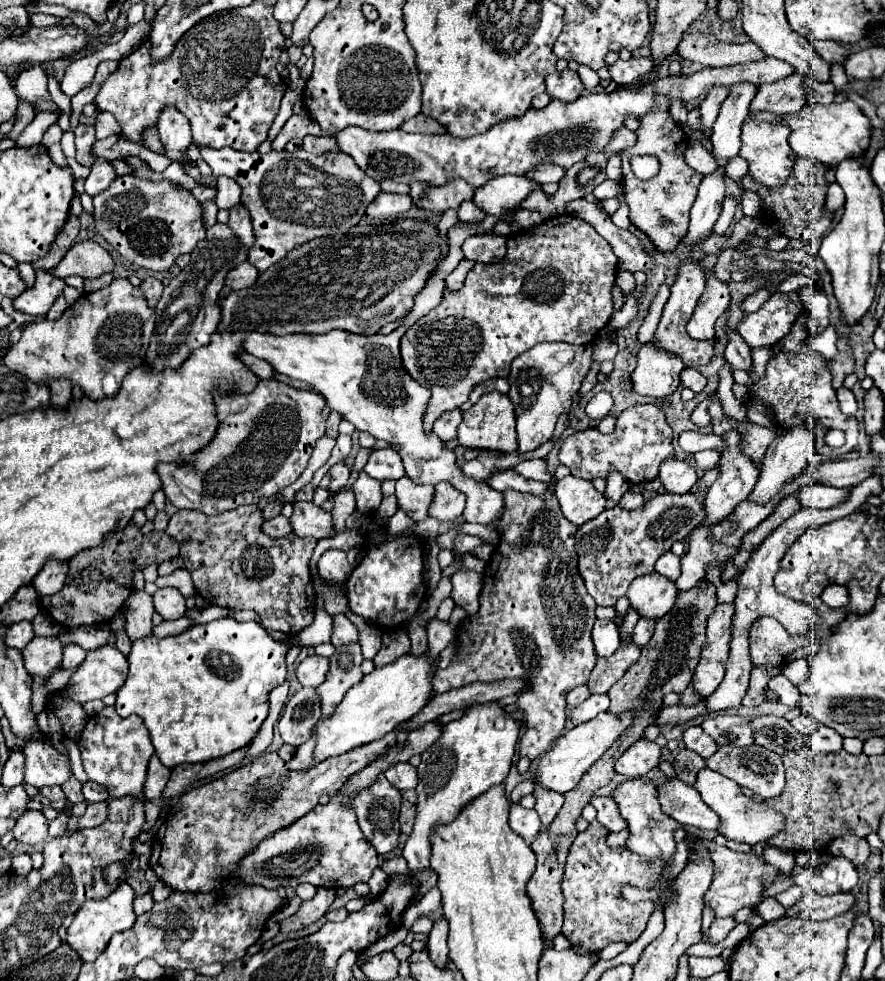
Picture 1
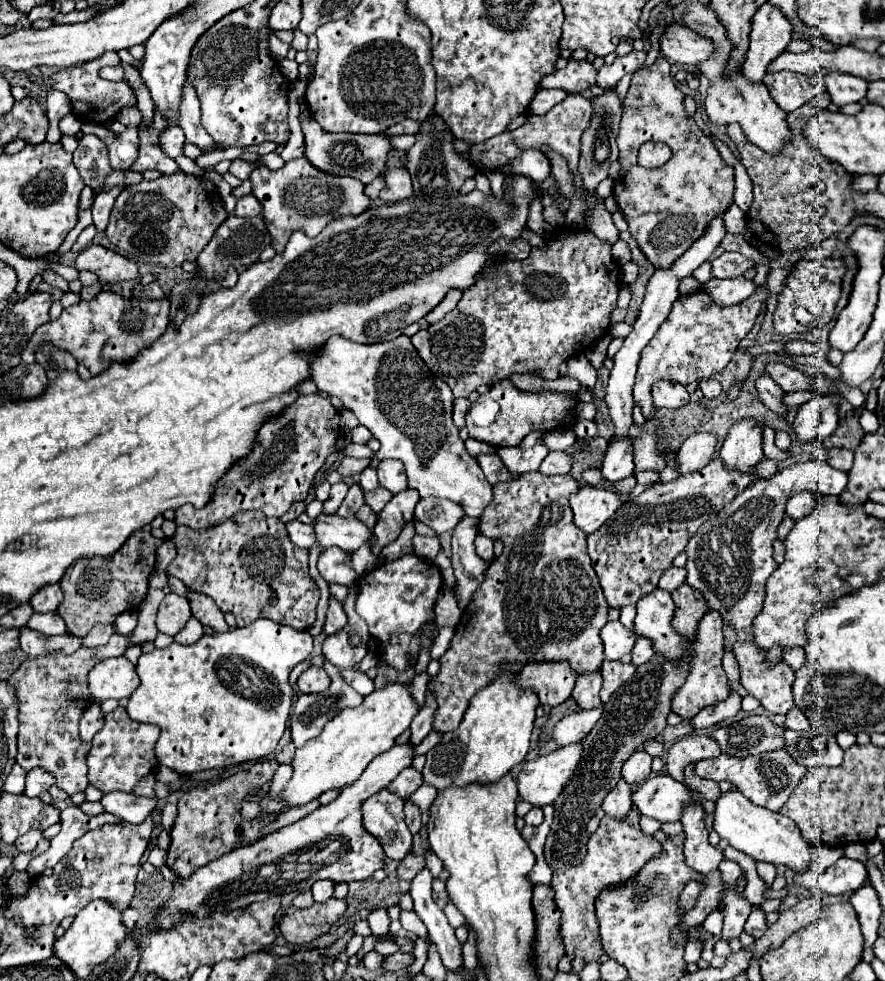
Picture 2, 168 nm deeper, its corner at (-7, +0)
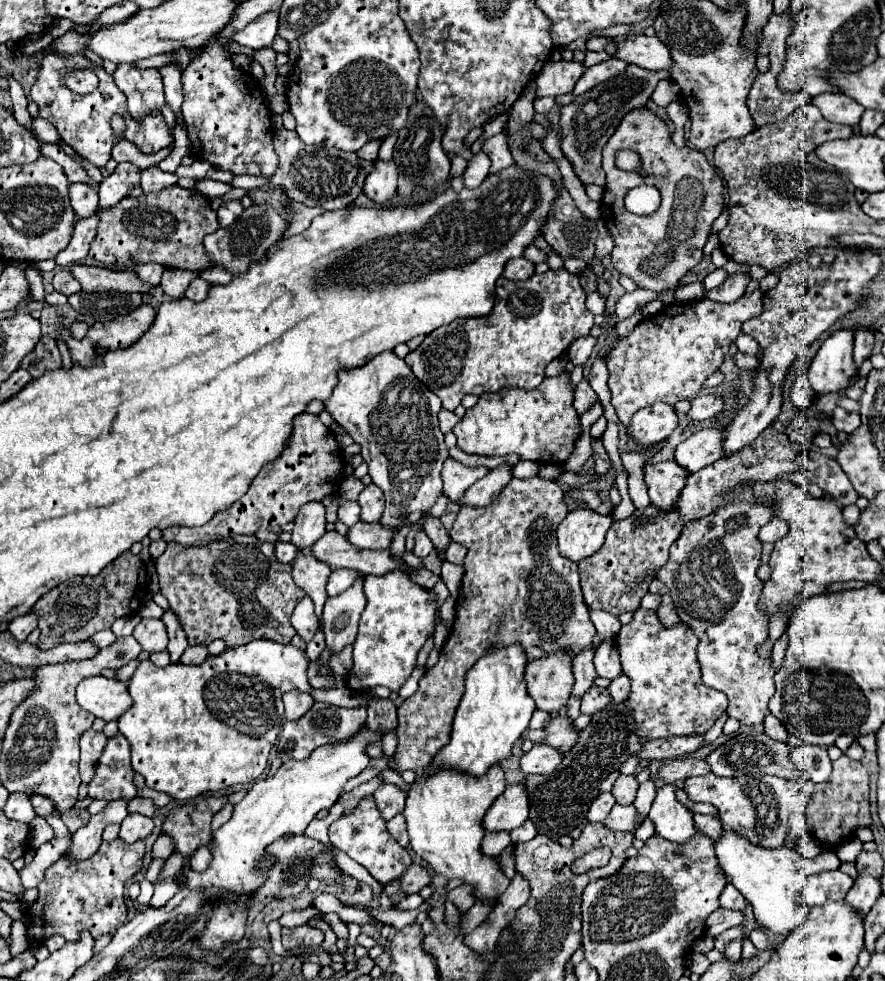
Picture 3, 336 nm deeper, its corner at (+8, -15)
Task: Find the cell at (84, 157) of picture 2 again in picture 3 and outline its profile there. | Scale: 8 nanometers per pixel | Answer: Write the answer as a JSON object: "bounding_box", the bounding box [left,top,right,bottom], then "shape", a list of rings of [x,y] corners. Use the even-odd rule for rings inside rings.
{"bounding_box":[70,184,98,218],"shape":[[[70,184],[70,202],[78,218],[88,218],[98,210],[98,192],[88,184]]]}

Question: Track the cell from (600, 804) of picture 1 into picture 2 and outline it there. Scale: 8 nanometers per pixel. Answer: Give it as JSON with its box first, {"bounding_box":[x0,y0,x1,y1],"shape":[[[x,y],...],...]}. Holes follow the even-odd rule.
{"bounding_box":[603,779,633,821],"shape":[[[621,779],[603,799],[603,811],[609,817],[615,817],[619,821],[625,821],[629,811],[633,809],[633,801],[631,801],[631,787]]]}

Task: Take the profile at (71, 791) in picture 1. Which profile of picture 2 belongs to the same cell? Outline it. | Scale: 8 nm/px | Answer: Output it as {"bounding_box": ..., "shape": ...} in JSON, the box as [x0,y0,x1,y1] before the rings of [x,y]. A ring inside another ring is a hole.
{"bounding_box":[7,589,163,795],"shape":[[[149,589],[147,597],[139,605],[139,623],[137,629],[129,639],[121,635],[111,635],[111,641],[99,649],[77,649],[73,655],[65,653],[53,653],[47,657],[27,659],[21,663],[21,667],[7,679],[7,683],[15,689],[17,705],[19,705],[19,737],[17,737],[17,763],[31,771],[33,767],[43,767],[57,777],[57,785],[67,793],[75,795],[81,793],[87,787],[87,765],[85,755],[91,745],[83,745],[79,741],[77,723],[87,705],[91,705],[95,699],[89,695],[87,689],[87,673],[95,667],[97,661],[103,661],[107,657],[123,655],[125,649],[133,643],[153,641],[157,635],[157,609],[163,599],[161,589]]]}

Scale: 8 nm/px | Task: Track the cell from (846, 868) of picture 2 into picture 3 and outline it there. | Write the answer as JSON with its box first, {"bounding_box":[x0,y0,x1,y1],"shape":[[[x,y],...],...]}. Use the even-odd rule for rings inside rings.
{"bounding_box":[802,870,854,908],"shape":[[[840,870],[820,872],[820,874],[808,878],[808,882],[802,890],[802,896],[804,896],[806,906],[812,908],[816,904],[824,904],[824,900],[844,900],[844,896],[852,888],[852,884],[854,884],[854,880]]]}

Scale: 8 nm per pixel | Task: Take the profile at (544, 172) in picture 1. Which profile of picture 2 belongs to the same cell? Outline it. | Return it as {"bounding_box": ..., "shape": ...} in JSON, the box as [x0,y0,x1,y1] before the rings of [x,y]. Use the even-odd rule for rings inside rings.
{"bounding_box":[505,149,551,183],"shape":[[[527,149],[527,153],[523,153],[523,157],[515,159],[511,165],[507,165],[505,173],[525,175],[535,183],[543,183],[551,177],[551,163],[549,163],[547,155]]]}

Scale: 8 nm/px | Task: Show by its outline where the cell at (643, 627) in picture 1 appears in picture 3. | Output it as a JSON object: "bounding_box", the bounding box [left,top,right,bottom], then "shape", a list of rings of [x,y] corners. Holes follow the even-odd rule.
{"bounding_box":[608,674,630,704],"shape":[[[622,674],[622,676],[618,676],[616,680],[612,680],[612,682],[610,682],[610,686],[608,686],[608,692],[610,692],[612,702],[616,702],[616,704],[624,702],[624,700],[628,698],[628,692],[630,692],[628,678]]]}

